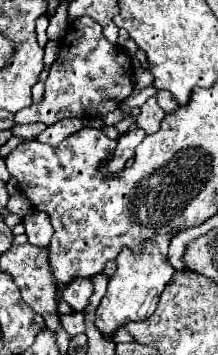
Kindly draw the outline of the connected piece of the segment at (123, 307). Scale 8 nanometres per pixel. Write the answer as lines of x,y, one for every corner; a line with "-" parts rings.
155,236
143,244
141,254
131,254
131,250
121,250
117,258
117,272
109,280
107,294
103,296
97,312
95,326
105,338
113,338
119,328
129,322
147,320
159,302
161,292
173,276
171,266
167,266
167,246
173,236

